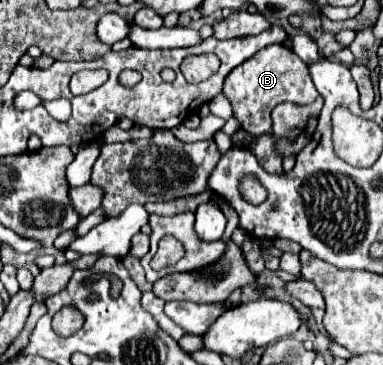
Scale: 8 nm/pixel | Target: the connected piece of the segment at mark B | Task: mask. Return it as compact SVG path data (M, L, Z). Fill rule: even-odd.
M272 44L264 50L256 52L244 66L236 66L232 74L224 80L226 98L232 102L234 116L240 120L242 128L252 136L262 136L272 130L270 112L276 104L296 102L296 104L312 104L318 98L318 90L310 78L306 62L302 62L292 50L284 44Z

